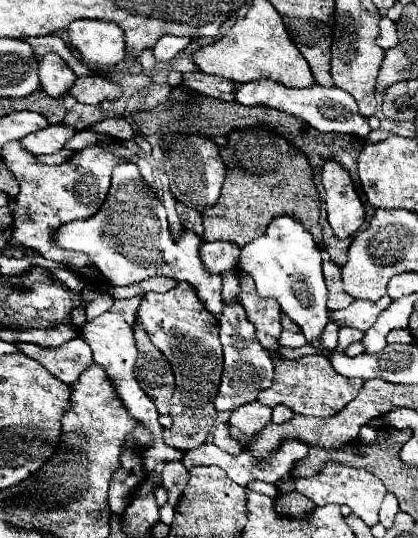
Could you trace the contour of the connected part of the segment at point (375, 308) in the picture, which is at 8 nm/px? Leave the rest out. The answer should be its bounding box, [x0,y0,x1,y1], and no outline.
[329,295,391,331]

